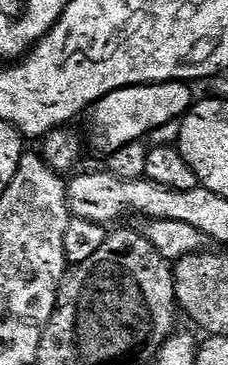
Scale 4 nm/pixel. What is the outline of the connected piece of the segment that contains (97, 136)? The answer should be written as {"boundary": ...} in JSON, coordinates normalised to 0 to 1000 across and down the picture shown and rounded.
{"boundary":[[[684,225],[566,236],[465,258],[364,310],[373,362],[360,362],[360,373],[382,408],[439,427],[618,386],[675,351],[785,326],[833,299],[851,279],[833,247],[838,238],[798,225]]]}

